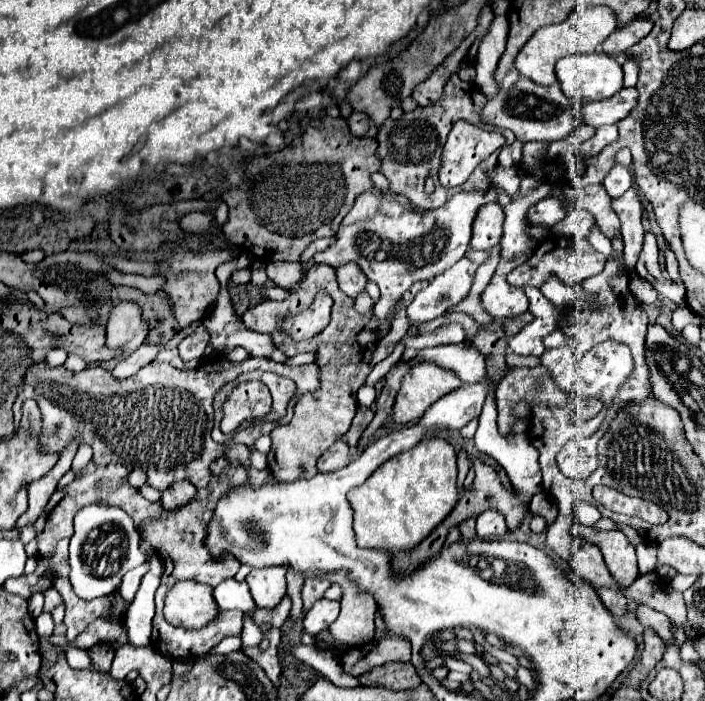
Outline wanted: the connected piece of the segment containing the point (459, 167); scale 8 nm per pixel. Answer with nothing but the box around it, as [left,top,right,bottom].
[438,121,505,187]

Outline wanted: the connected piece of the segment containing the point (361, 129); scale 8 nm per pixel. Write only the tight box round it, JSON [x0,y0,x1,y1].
[348,113,370,137]

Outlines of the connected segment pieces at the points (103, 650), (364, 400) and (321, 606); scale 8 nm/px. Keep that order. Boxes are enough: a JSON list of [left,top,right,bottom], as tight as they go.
[[90,645,114,673],[358,384,376,405],[304,599,340,635]]

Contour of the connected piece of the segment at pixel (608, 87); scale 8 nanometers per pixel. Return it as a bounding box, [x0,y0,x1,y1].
[556,53,624,103]

